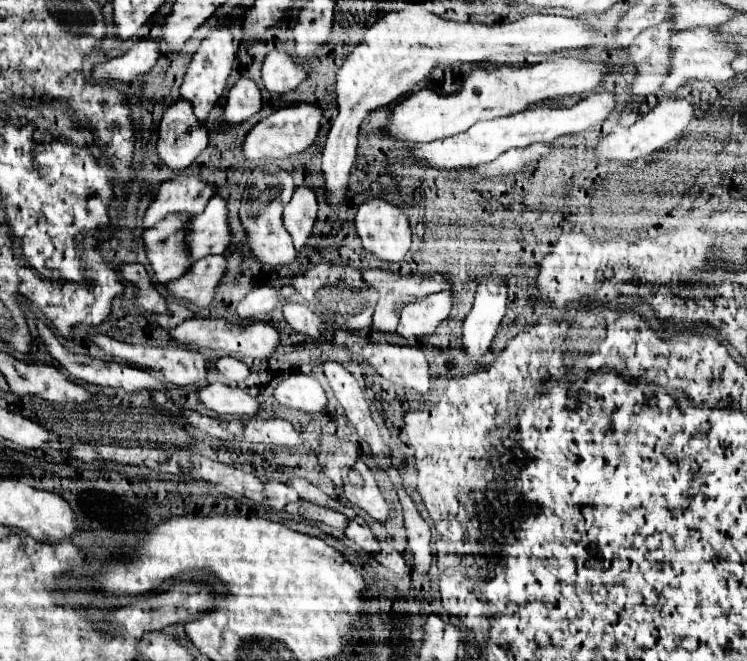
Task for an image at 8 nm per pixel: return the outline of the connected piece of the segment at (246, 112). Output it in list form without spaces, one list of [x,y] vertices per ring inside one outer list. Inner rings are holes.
[[[239,79],[227,95],[223,117],[229,125],[243,123],[261,109],[261,91],[251,79]]]

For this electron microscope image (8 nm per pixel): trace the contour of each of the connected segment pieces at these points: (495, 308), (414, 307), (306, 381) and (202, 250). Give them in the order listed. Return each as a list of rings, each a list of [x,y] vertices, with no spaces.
[[[499,277],[485,279],[475,293],[473,309],[469,311],[469,317],[463,321],[463,353],[469,359],[479,361],[491,345],[491,339],[505,317],[507,305],[507,287],[505,281]]]
[[[431,293],[423,299],[415,299],[399,309],[397,335],[405,339],[421,339],[437,329],[437,323],[445,321],[451,311],[449,293]]]
[[[301,373],[283,379],[273,395],[281,405],[309,413],[321,411],[327,403],[325,391],[319,385],[319,381],[311,375],[301,375]]]
[[[213,195],[201,215],[195,215],[185,233],[189,261],[195,263],[207,255],[219,255],[231,243],[227,225],[227,207],[219,195]]]

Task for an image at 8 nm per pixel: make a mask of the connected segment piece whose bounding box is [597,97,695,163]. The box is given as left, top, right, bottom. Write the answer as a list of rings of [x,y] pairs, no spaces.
[[[663,97],[649,113],[641,115],[631,127],[611,123],[601,143],[597,145],[597,153],[601,155],[601,159],[621,159],[623,163],[633,163],[639,157],[645,157],[661,149],[665,143],[677,139],[683,133],[683,127],[691,123],[691,115],[695,115],[695,107],[685,97]]]

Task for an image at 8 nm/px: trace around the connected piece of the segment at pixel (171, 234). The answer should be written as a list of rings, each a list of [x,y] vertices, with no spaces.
[[[171,215],[171,219],[163,219],[163,223],[157,223],[151,229],[143,231],[143,245],[149,259],[149,265],[153,269],[153,275],[159,283],[167,283],[167,279],[179,279],[179,275],[187,273],[187,259],[183,259],[183,233],[181,229],[187,227],[189,217],[187,215]]]

